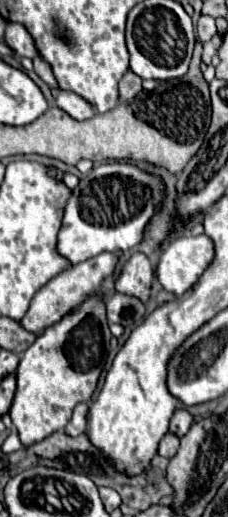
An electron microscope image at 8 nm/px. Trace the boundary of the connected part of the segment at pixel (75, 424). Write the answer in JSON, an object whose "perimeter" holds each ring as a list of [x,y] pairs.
{"perimeter":[[[78,403],[74,407],[72,419],[66,425],[66,433],[72,437],[78,437],[86,431],[86,427],[88,427],[88,403]]]}

